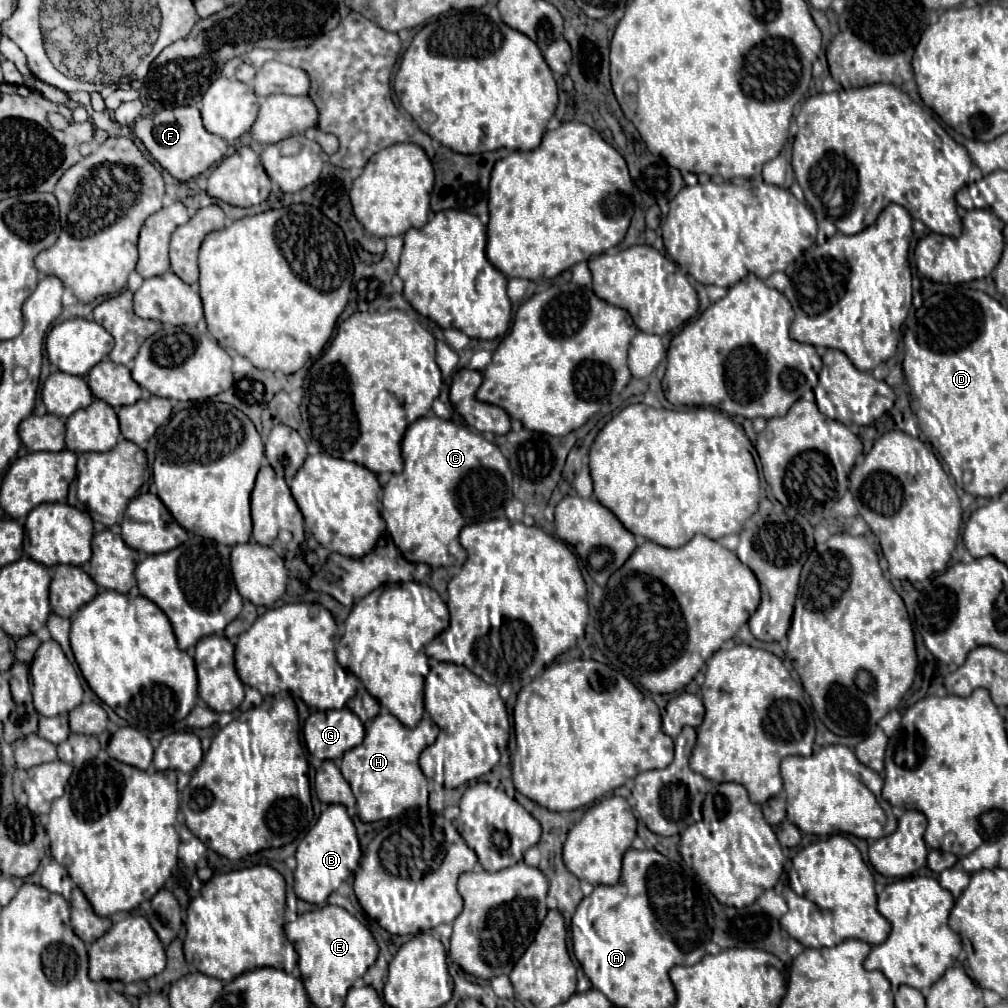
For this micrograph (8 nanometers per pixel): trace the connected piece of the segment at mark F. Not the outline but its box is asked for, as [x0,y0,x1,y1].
[132,106,228,182]

